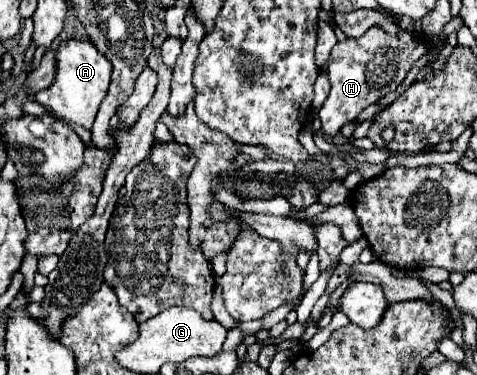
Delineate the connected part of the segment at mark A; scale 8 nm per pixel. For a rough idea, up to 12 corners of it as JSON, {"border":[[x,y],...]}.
{"border":[[90,39],[56,51],[56,79],[34,99],[92,129],[112,65]]}

